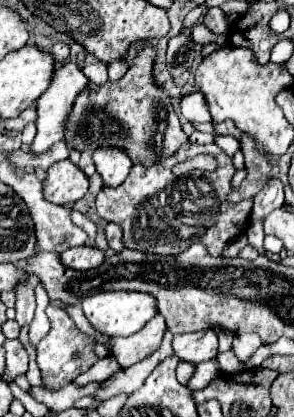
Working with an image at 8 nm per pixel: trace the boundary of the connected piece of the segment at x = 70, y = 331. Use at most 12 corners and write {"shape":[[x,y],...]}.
{"shape":[[47,307],[49,333],[37,343],[47,389],[87,371],[97,355],[59,307]]}

